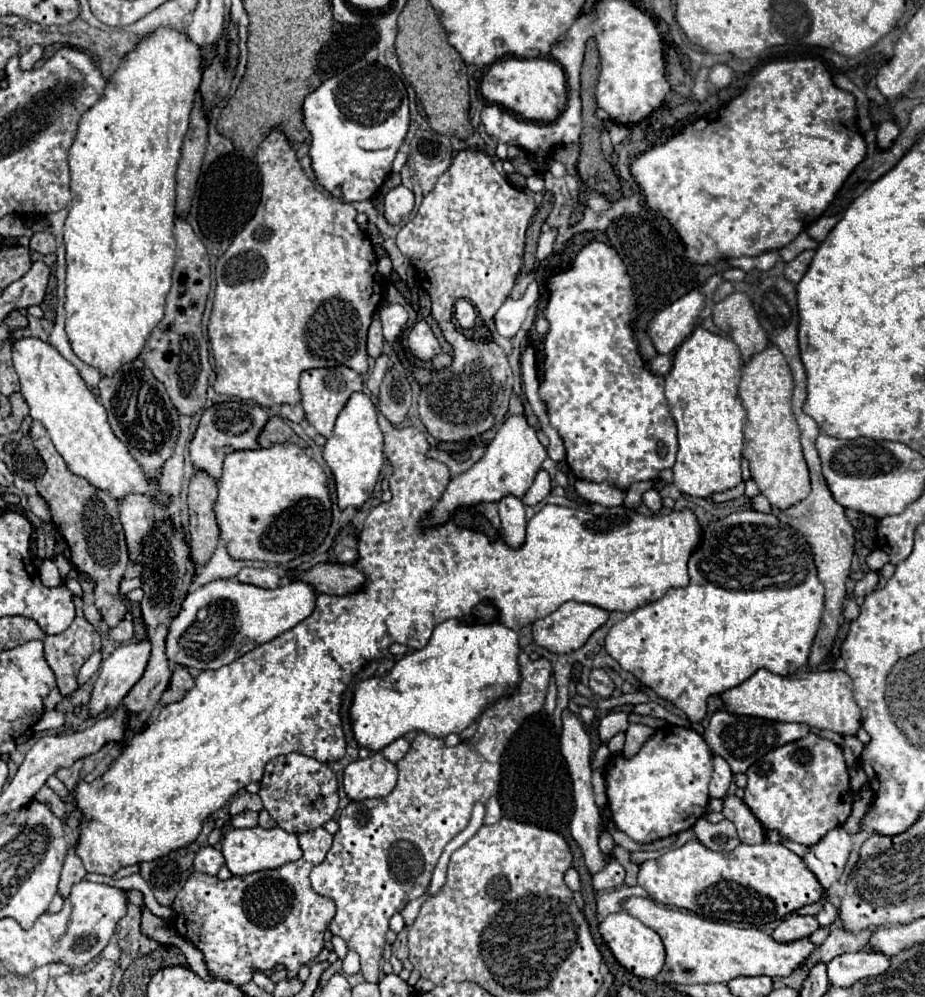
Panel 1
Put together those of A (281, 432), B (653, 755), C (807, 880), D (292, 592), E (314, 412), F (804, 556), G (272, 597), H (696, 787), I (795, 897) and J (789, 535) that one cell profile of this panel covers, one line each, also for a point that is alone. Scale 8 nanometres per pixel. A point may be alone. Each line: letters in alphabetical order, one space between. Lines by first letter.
A
B H
C I
D G
E
F J

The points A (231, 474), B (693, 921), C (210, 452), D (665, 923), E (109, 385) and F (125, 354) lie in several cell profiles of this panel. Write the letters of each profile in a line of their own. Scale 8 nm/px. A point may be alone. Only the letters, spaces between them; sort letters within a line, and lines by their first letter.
A
B D
C
E
F

